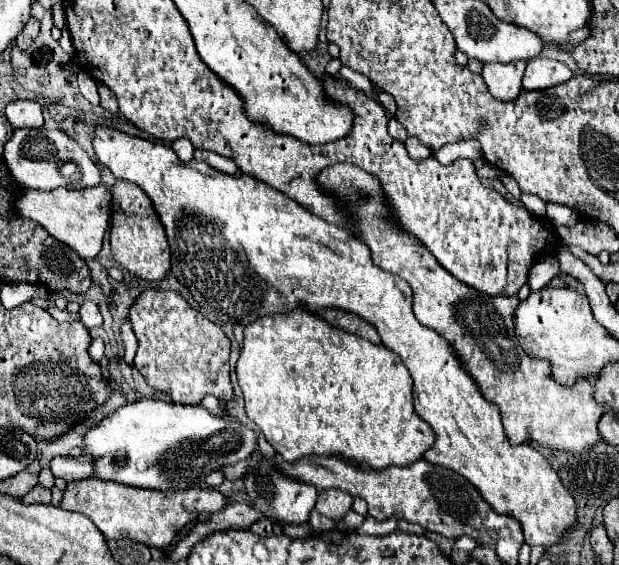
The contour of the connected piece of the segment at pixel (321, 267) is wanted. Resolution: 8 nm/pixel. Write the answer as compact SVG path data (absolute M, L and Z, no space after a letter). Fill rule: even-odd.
M97 127L95 131L97 133L93 139L93 149L99 161L109 167L117 179L139 185L155 205L171 247L171 273L181 285L189 289L191 297L201 305L205 315L219 319L221 323L229 321L249 325L261 315L283 313L303 305L309 311L341 307L363 317L365 321L371 321L377 327L383 345L389 351L397 353L403 365L409 369L413 377L415 411L423 421L431 425L435 433L435 445L423 453L423 459L457 471L475 489L479 489L481 497L497 513L515 517L523 527L525 543L531 547L551 547L577 525L577 503L567 493L547 459L527 443L515 447L509 445L501 425L499 409L495 409L495 405L491 405L477 391L475 381L471 381L471 377L465 373L459 359L443 341L443 337L439 337L433 329L423 327L415 319L411 309L411 287L397 275L375 267L363 241L343 229L337 229L325 219L311 215L309 209L305 209L297 201L291 201L285 193L279 193L277 189L251 175L227 175L209 167L205 161L199 163L195 159L183 163L169 145L133 137L111 127ZM189 213L201 215L201 221L187 219ZM183 217L185 237L177 237L177 223Z

